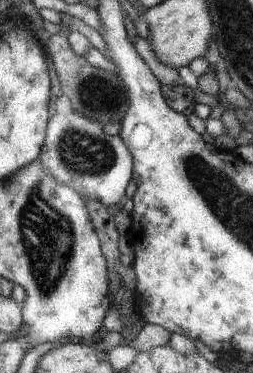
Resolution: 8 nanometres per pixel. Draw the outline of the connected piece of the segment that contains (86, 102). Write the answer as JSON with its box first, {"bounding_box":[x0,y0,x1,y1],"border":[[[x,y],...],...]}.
{"bounding_box":[45,32,128,126],"border":[[[63,32],[49,36],[45,44],[45,52],[47,58],[51,58],[55,63],[63,95],[69,97],[77,113],[104,126],[111,121],[121,121],[124,118],[128,110],[128,97],[116,74],[93,68],[83,55],[77,55],[70,48],[68,37]]]}

